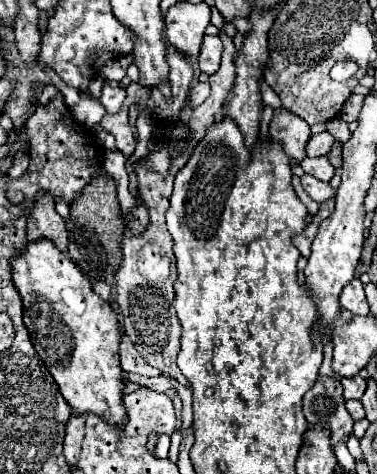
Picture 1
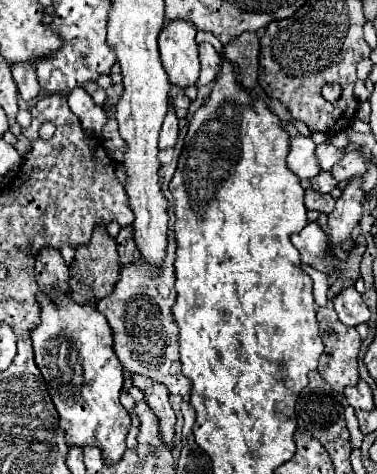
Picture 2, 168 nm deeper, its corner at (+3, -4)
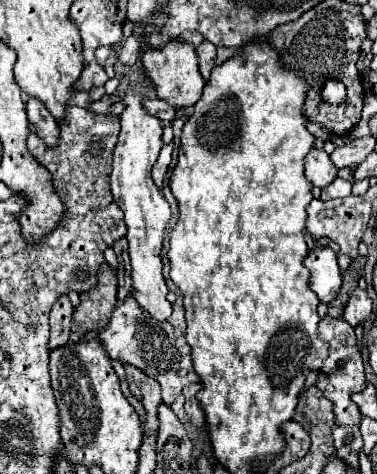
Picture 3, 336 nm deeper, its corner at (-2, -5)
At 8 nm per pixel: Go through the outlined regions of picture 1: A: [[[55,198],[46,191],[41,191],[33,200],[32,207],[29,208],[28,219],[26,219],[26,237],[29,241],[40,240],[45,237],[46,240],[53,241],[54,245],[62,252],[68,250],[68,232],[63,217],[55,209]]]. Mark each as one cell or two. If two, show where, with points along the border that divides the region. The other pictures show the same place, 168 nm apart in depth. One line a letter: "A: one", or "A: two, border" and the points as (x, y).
A: one

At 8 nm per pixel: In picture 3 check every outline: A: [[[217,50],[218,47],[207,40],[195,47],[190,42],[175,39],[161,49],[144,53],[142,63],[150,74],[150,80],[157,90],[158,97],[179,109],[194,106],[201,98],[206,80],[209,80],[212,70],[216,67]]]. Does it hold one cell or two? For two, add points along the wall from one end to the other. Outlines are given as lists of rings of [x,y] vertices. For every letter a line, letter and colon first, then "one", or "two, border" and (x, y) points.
A: two, border (196, 47), (198, 70), (205, 81)

